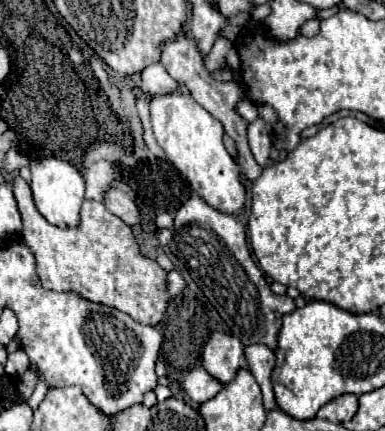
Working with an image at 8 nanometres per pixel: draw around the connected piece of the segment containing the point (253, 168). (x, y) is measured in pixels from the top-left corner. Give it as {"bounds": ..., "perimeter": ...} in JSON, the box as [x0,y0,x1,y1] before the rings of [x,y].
{"bounds":[160,34,262,182],"perimeter":[[[184,34],[178,36],[176,40],[170,40],[170,42],[164,44],[164,48],[162,48],[162,60],[160,60],[160,62],[162,62],[162,66],[166,68],[166,72],[168,72],[178,84],[184,84],[184,86],[190,90],[190,94],[194,96],[194,100],[196,100],[200,106],[204,106],[214,118],[218,118],[218,120],[222,122],[226,134],[228,134],[228,136],[234,140],[234,144],[236,144],[236,150],[238,150],[236,162],[238,162],[242,174],[246,176],[246,180],[254,182],[254,180],[262,174],[262,168],[256,164],[256,160],[254,156],[252,156],[250,148],[248,148],[246,122],[244,122],[244,120],[236,114],[236,110],[234,110],[236,102],[242,98],[242,96],[238,94],[238,90],[240,90],[238,84],[236,84],[234,80],[230,80],[230,82],[216,82],[216,80],[212,78],[212,74],[204,68],[204,62],[202,62],[202,56],[200,56],[200,52],[198,52],[198,48],[196,48],[196,42],[194,42],[192,38],[186,38]]]}

